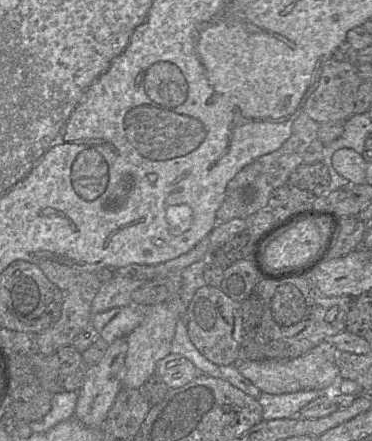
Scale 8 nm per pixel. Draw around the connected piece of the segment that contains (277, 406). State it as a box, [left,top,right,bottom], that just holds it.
[258,390,331,420]

